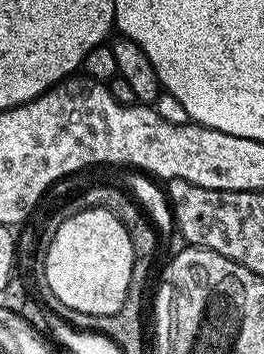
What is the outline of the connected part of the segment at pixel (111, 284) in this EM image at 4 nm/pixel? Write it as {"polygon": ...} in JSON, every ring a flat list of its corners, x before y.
{"polygon":[[89,207,86,211,64,220,60,229,56,229,56,233,50,238,50,247,46,250,45,286,52,293,56,293,58,301,68,305,71,312,115,315,124,305,130,282,136,273,134,254,136,254,134,241,128,237,121,221,103,207]]}

